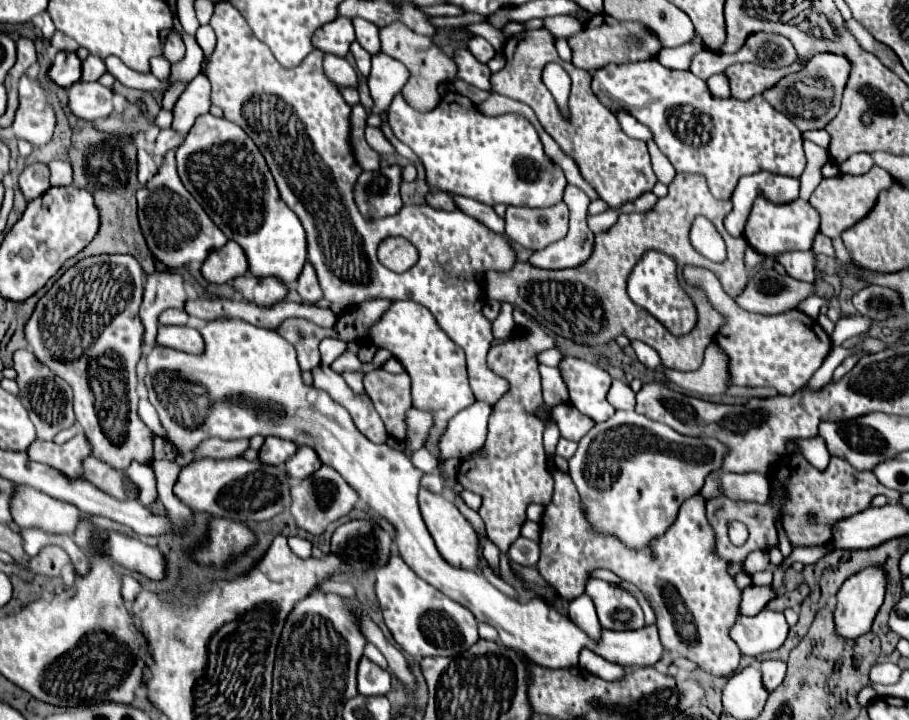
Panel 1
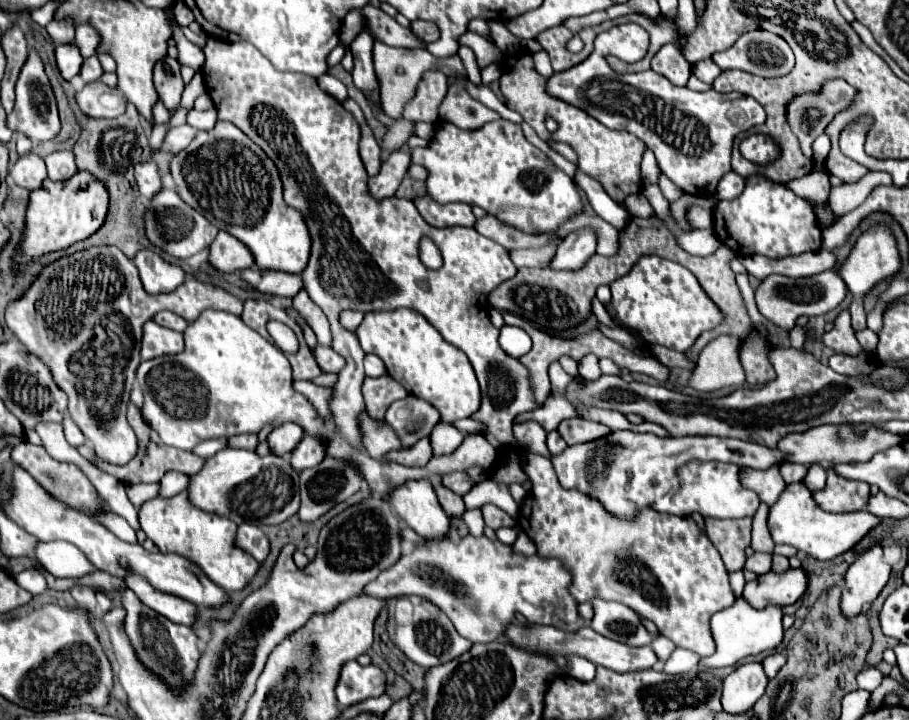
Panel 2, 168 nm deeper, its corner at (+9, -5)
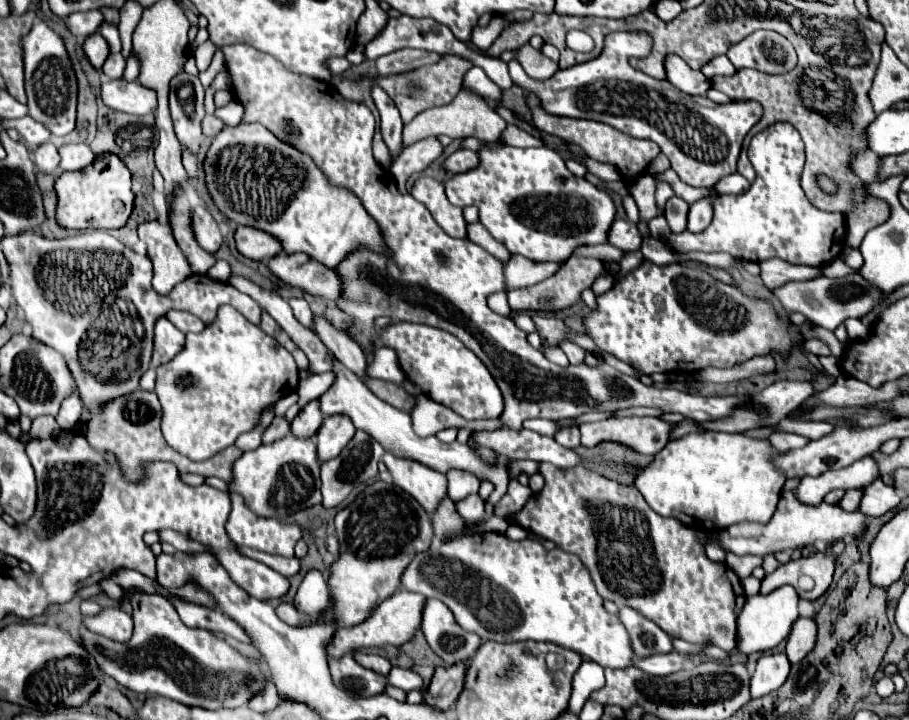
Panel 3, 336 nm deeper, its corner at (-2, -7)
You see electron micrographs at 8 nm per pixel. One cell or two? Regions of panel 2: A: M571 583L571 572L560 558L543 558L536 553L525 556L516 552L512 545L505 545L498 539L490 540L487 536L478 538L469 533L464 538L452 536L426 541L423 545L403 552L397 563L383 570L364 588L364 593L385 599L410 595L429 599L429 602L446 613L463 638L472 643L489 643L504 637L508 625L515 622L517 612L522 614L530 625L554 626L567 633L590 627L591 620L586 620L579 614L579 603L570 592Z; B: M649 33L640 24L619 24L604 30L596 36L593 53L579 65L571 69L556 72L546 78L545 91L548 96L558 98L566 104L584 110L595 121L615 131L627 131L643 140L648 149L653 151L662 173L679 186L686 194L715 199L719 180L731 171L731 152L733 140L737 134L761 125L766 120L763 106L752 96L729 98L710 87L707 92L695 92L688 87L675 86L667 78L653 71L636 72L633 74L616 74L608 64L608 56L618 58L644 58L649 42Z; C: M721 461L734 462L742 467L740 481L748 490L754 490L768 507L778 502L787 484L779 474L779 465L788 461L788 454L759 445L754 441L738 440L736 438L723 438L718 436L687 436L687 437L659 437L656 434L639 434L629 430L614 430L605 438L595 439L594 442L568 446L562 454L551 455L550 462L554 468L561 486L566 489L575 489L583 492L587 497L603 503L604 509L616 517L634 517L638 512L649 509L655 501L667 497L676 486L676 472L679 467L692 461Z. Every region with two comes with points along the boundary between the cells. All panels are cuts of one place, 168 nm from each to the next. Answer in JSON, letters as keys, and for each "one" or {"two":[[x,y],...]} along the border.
{"A":"one","B":"one","C":{"two":[[778,466],[773,465],[762,470],[746,466],[743,468]]}}

